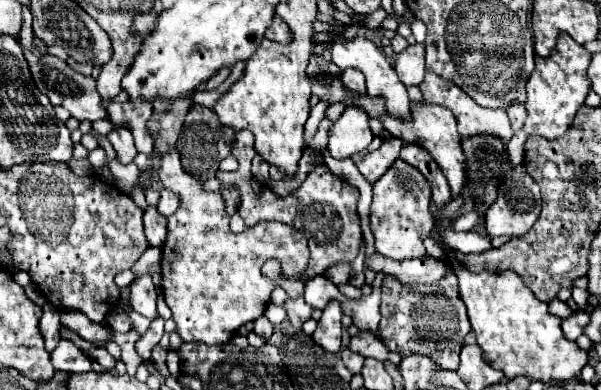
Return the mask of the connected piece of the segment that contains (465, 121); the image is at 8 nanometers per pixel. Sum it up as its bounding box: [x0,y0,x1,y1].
[420,70,514,144]

